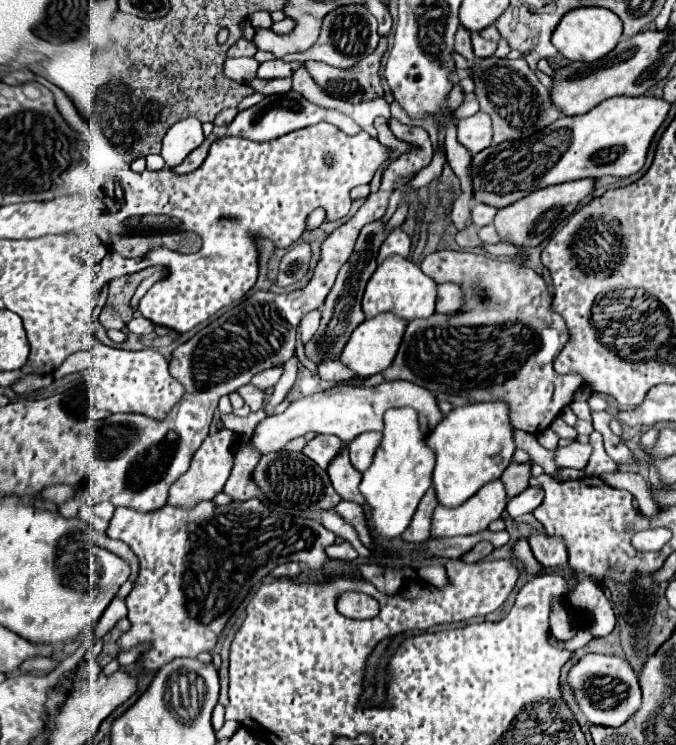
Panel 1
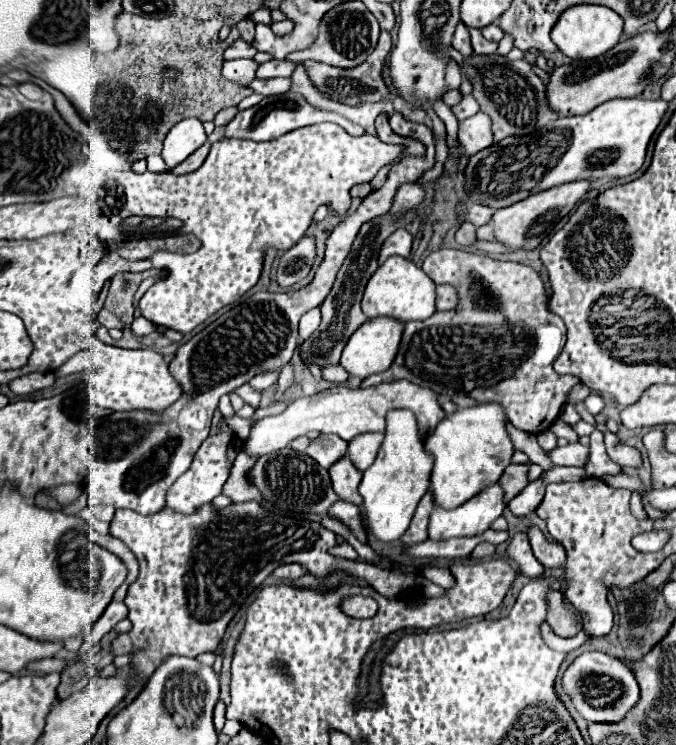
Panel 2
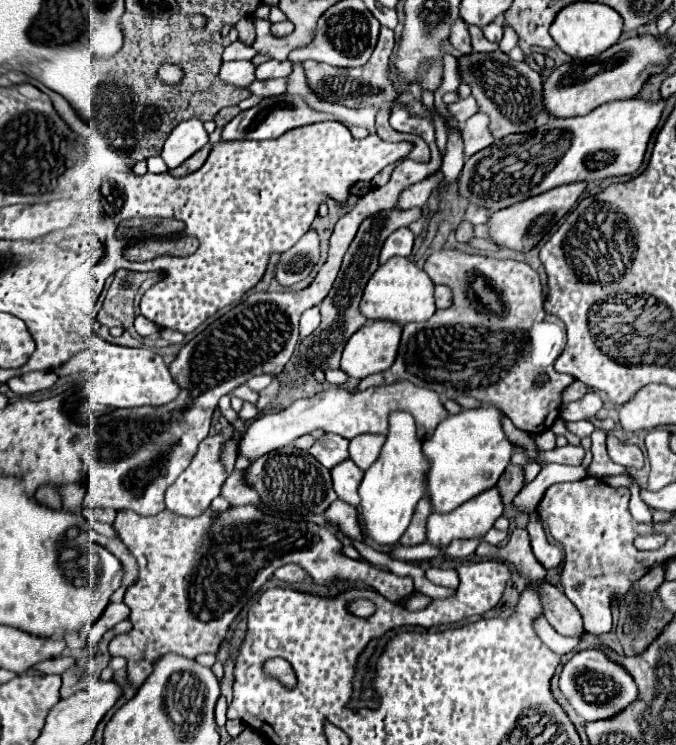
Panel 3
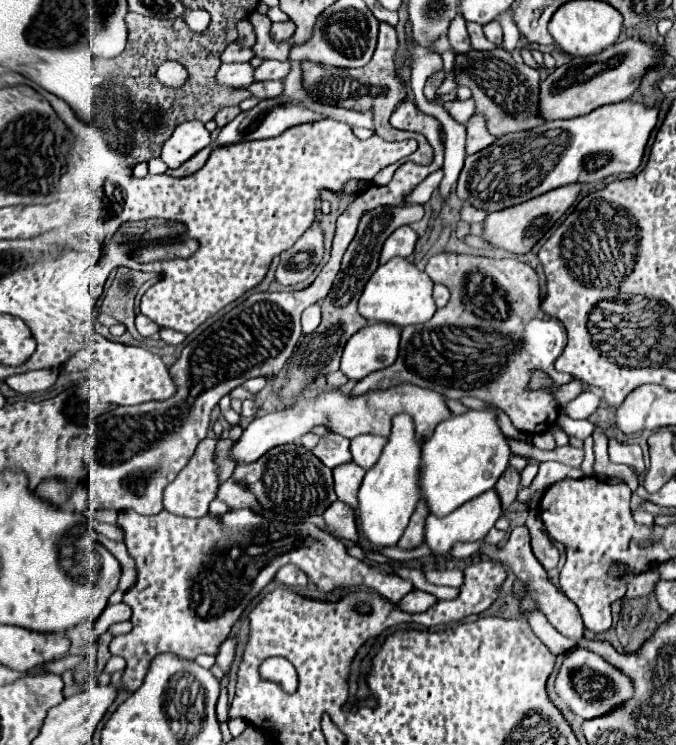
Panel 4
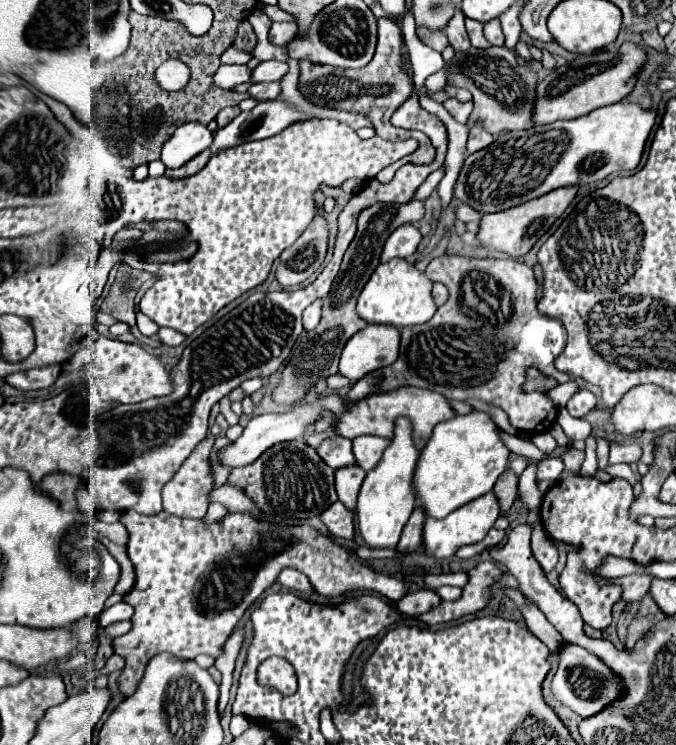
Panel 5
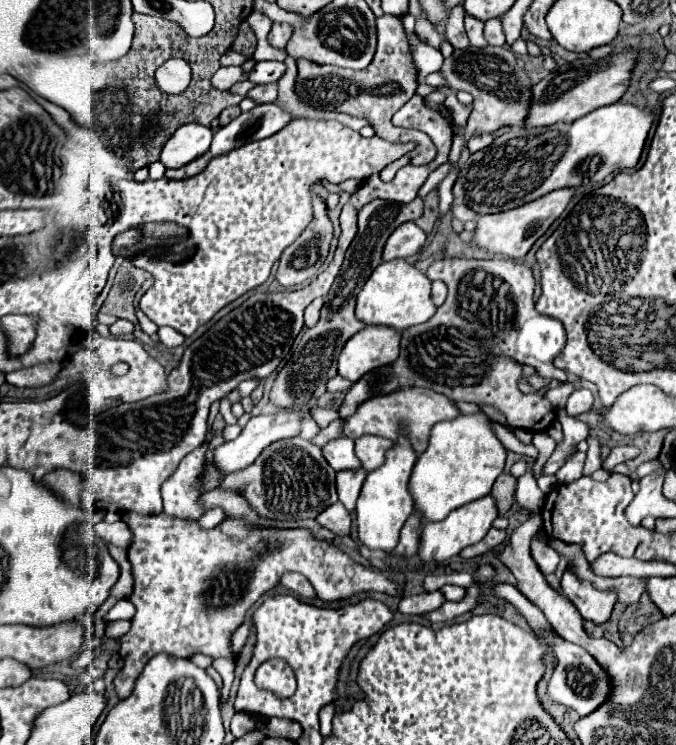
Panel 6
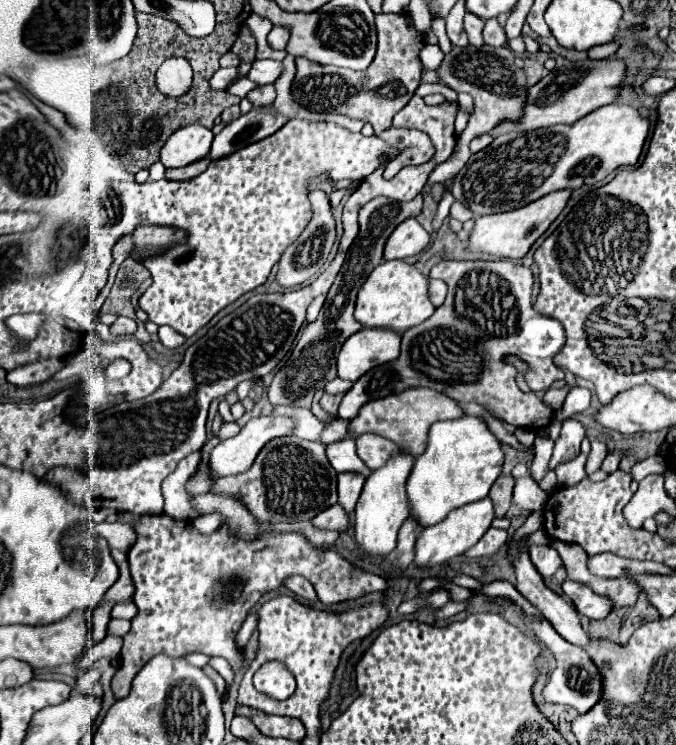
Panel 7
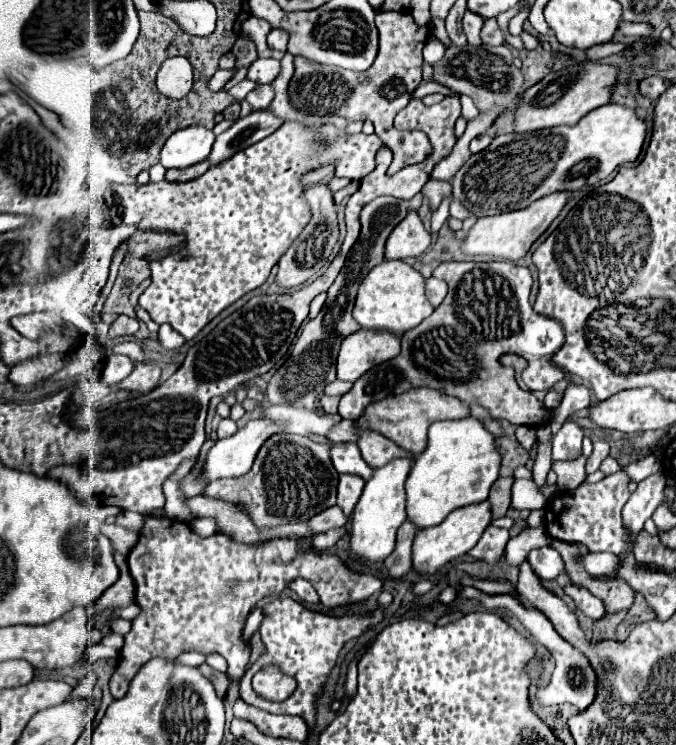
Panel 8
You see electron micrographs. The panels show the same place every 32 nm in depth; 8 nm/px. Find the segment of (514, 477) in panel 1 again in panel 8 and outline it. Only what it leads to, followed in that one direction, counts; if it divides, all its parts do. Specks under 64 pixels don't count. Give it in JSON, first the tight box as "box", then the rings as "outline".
{"box":[488,478,514,518],"outline":[[[498,478],[492,484],[488,502],[492,506],[492,516],[494,518],[506,516],[506,512],[510,508],[510,488],[512,488],[512,482],[514,482],[514,478]]]}

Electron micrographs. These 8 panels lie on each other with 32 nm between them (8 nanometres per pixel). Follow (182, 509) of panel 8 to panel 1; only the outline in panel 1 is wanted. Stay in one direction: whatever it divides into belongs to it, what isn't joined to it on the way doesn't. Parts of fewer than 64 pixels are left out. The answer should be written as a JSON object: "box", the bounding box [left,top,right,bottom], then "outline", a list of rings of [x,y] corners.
{"box":[168,430,236,508],"outline":[[[218,430],[216,434],[210,434],[202,446],[196,450],[194,458],[192,458],[192,464],[188,468],[186,474],[182,474],[172,486],[170,486],[170,492],[168,492],[168,504],[174,506],[174,508],[192,508],[204,500],[212,500],[216,494],[222,492],[228,476],[230,476],[230,470],[232,470],[232,446],[236,442],[236,434],[232,430]]]}

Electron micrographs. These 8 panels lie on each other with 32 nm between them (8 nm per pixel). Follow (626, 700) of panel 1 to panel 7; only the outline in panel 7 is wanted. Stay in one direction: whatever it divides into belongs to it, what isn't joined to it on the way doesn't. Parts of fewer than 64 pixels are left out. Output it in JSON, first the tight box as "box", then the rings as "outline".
{"box":[488,598,602,714],"outline":[[[488,598],[488,604],[512,606],[512,608],[520,614],[520,618],[524,620],[524,624],[534,632],[536,640],[542,642],[546,648],[550,648],[550,652],[554,654],[554,658],[556,658],[556,670],[552,672],[550,682],[546,684],[546,688],[544,688],[544,692],[542,692],[542,696],[544,696],[546,702],[550,702],[550,704],[568,704],[568,706],[574,706],[580,714],[588,712],[588,710],[598,702],[600,692],[602,692],[602,680],[600,680],[600,674],[598,674],[596,666],[592,664],[590,656],[588,656],[582,648],[578,648],[578,646],[566,642],[562,636],[558,636],[556,630],[552,628],[552,624],[550,624],[548,620],[544,620],[542,616],[524,614],[524,612],[522,612],[512,600],[508,600],[508,598]]]}

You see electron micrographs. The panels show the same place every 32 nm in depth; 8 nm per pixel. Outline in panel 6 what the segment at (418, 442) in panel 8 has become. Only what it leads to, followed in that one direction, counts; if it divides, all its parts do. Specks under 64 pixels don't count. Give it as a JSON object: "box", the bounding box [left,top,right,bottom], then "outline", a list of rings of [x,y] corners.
{"box":[344,388,460,456],"outline":[[[404,388],[398,392],[392,392],[388,396],[376,396],[366,400],[364,404],[358,406],[356,414],[350,416],[344,424],[344,436],[348,438],[358,438],[362,434],[374,434],[374,436],[382,436],[388,440],[398,440],[400,432],[404,430],[412,450],[420,456],[420,452],[424,452],[424,448],[428,446],[428,436],[430,436],[430,428],[436,422],[442,420],[452,420],[460,416],[460,410],[456,408],[456,404],[452,400],[448,400],[444,394],[432,392],[430,388]]]}

